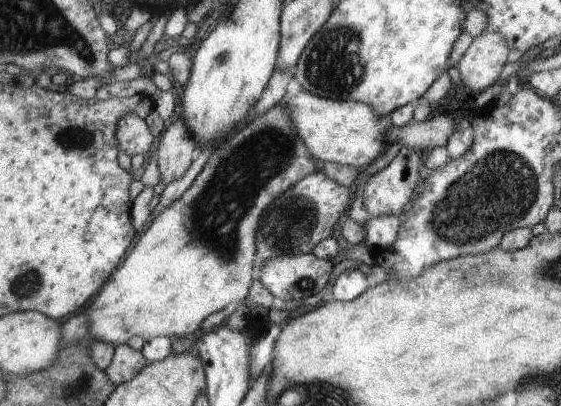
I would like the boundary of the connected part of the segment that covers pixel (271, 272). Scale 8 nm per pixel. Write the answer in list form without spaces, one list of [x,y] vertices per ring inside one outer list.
[[[312,253],[305,255],[282,254],[268,259],[260,265],[259,275],[262,275],[262,278],[259,281],[268,288],[276,300],[280,299],[282,302],[304,300],[324,288],[324,284],[330,278],[330,272],[332,272],[332,262],[324,262]]]

